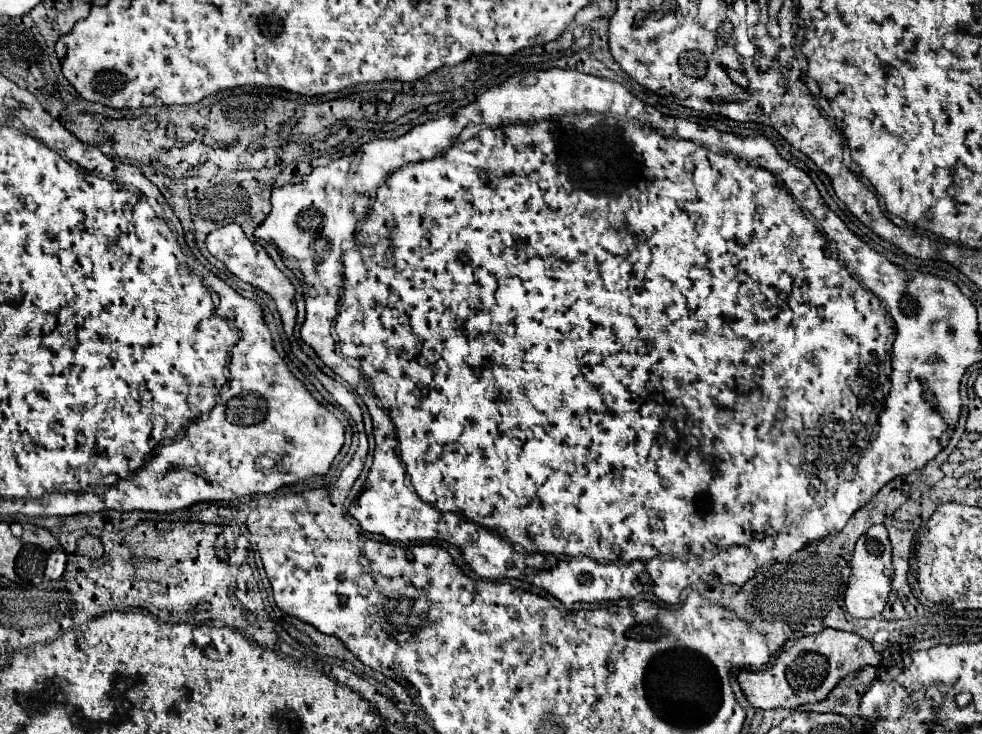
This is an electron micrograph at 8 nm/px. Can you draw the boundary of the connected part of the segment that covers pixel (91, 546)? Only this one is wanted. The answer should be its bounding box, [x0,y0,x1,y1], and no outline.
[76,534,104,558]

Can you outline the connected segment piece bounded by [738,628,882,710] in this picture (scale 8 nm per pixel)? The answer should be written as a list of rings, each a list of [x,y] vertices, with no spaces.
[[[824,628],[818,634],[802,636],[798,640],[788,640],[776,654],[776,662],[762,672],[742,670],[738,674],[738,684],[754,708],[798,708],[808,702],[824,700],[830,690],[850,672],[864,666],[878,666],[880,654],[872,648],[868,640],[854,632],[842,632],[834,628]]]

